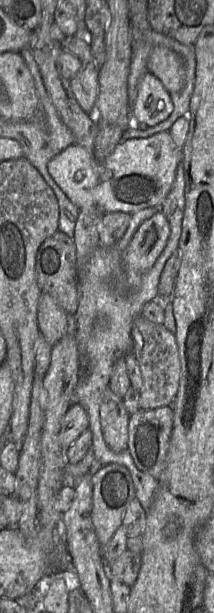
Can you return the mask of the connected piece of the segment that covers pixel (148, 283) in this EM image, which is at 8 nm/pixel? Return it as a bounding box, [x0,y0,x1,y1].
[75,207,179,510]

